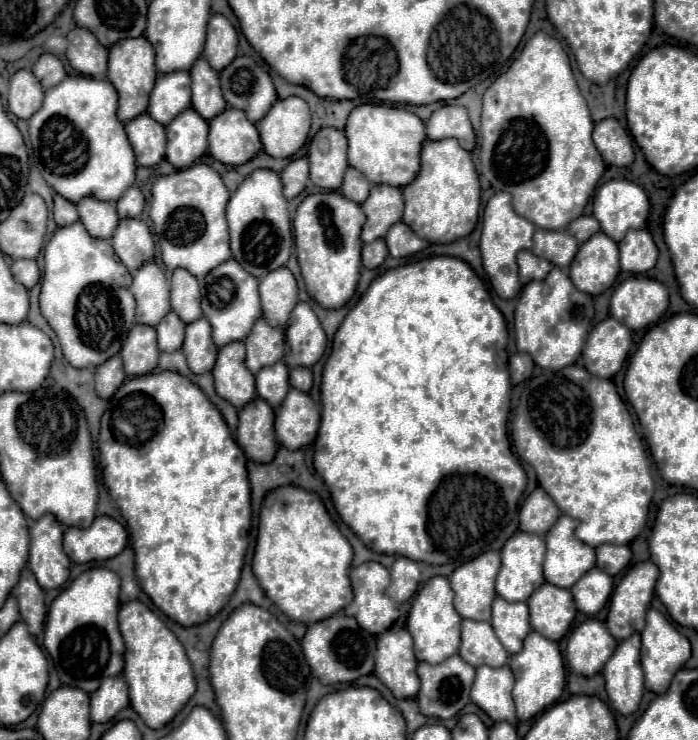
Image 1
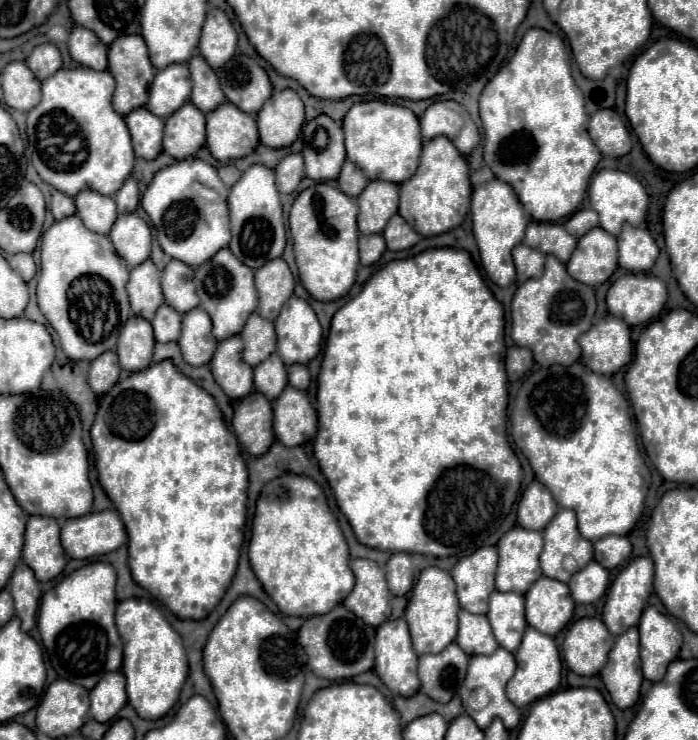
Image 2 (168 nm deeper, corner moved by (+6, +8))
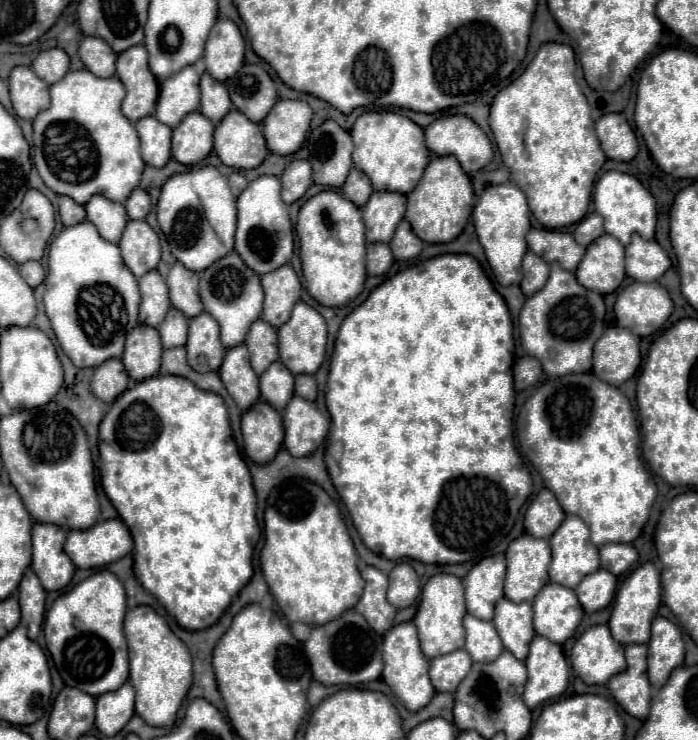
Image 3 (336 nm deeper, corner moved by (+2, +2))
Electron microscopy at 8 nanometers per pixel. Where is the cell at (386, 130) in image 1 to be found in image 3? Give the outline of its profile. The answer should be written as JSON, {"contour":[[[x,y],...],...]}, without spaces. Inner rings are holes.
{"contour":[[[367,111],[355,121],[351,137],[355,143],[353,163],[371,179],[375,191],[397,191],[407,195],[415,189],[429,163],[429,149],[425,149],[425,133],[417,123],[393,111]]]}

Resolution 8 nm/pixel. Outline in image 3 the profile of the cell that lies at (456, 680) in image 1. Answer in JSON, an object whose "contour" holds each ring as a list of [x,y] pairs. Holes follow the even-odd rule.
{"contour":[[[457,649],[453,653],[431,659],[429,677],[433,681],[433,687],[443,693],[453,693],[461,679],[469,673],[471,665],[473,661],[465,649]]]}

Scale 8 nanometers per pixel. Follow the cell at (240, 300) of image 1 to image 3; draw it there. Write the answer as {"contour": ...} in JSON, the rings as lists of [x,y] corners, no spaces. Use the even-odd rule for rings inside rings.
{"contour":[[[233,251],[225,255],[223,259],[215,261],[209,269],[201,273],[199,281],[199,293],[201,301],[205,305],[205,311],[217,319],[221,325],[221,343],[229,349],[235,345],[241,345],[245,341],[245,333],[249,331],[249,325],[261,315],[261,301],[263,301],[263,289],[259,283],[259,275],[253,273],[241,257]]]}

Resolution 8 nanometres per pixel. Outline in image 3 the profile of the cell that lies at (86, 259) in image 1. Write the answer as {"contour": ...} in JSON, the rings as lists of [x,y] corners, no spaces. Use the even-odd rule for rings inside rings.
{"contour":[[[83,221],[73,227],[65,227],[49,245],[49,271],[45,277],[45,313],[53,325],[57,341],[75,367],[97,367],[107,359],[121,357],[125,347],[125,335],[137,325],[141,293],[137,279],[121,261],[121,251],[115,243],[105,241],[93,223]]]}

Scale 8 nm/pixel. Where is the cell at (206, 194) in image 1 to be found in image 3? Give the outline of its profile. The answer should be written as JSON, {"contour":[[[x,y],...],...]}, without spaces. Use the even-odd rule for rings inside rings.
{"contour":[[[211,165],[169,177],[161,187],[157,219],[173,255],[191,271],[203,271],[213,265],[213,261],[233,251],[233,233],[237,221],[235,197],[229,189],[227,177],[223,177]]]}

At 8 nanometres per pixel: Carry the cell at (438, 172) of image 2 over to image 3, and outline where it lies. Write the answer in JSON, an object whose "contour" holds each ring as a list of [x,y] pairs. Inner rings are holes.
{"contour":[[[433,157],[427,165],[417,189],[407,195],[405,219],[411,223],[413,231],[425,243],[449,243],[467,225],[473,211],[473,187],[469,175],[457,165],[455,157]]]}

